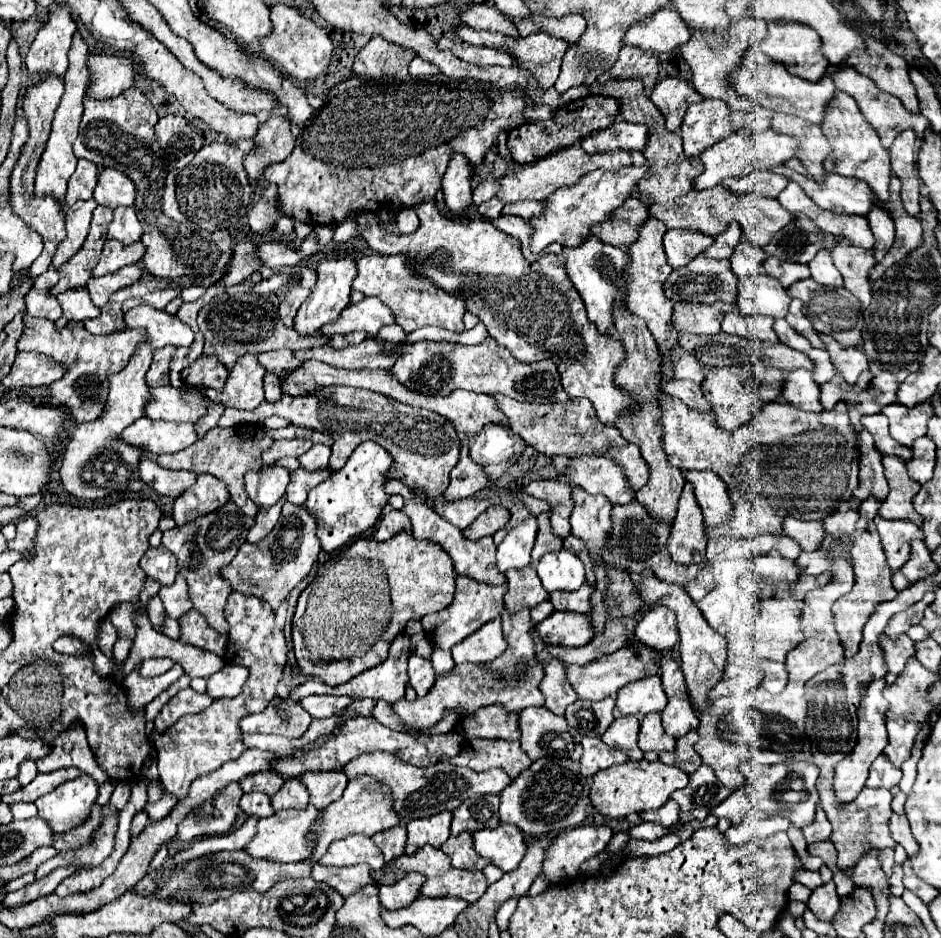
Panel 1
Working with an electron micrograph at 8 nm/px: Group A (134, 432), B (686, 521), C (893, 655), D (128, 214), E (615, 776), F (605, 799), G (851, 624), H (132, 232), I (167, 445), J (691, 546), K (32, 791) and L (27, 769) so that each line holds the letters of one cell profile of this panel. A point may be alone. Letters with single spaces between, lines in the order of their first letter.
A I
B J
C
D H
E F
G
K
L

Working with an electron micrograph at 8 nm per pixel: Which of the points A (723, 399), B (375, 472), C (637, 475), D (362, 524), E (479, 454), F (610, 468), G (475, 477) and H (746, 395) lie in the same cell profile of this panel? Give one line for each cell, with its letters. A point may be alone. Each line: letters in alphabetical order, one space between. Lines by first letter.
A H
B D
C
E
F
G

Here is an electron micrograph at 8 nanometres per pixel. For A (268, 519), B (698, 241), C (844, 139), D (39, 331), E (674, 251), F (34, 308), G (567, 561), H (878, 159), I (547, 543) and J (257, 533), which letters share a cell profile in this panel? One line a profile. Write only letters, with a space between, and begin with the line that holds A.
A J
B E
C H
D
F
G
I

